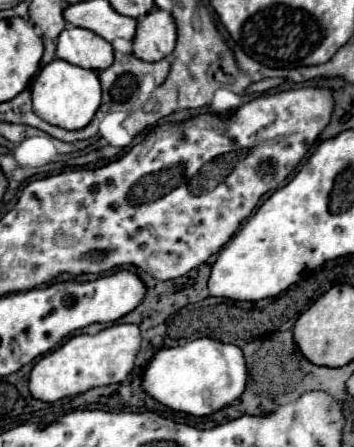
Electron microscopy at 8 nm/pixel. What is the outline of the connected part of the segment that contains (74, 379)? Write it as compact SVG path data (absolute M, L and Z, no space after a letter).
M113 325L97 335L75 335L35 363L29 379L29 391L39 401L59 401L63 397L85 393L93 387L121 383L131 373L139 347L141 329L137 325Z

